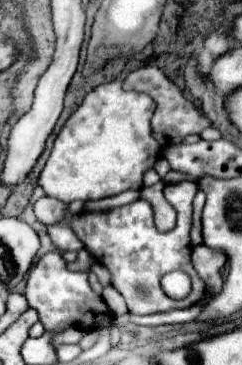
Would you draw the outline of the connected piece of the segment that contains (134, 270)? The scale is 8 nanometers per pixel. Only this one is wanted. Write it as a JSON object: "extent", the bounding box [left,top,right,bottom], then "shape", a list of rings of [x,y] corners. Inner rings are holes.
{"extent":[71,181,205,315],"shape":[[[177,181],[177,183],[167,183],[165,189],[165,199],[175,207],[177,211],[177,225],[173,231],[159,233],[153,225],[153,207],[151,203],[139,199],[129,205],[101,211],[101,213],[81,213],[71,219],[73,231],[79,235],[83,245],[101,261],[109,271],[111,271],[111,283],[115,289],[125,297],[125,303],[129,307],[129,313],[133,315],[151,315],[151,313],[161,313],[169,309],[179,309],[179,307],[189,307],[197,303],[203,293],[205,293],[205,283],[197,275],[191,263],[191,201],[197,193],[197,183],[195,181]],[[169,271],[185,271],[191,281],[193,289],[191,293],[175,301],[167,297],[161,289],[161,277]],[[143,289],[145,293],[139,293]]]}

